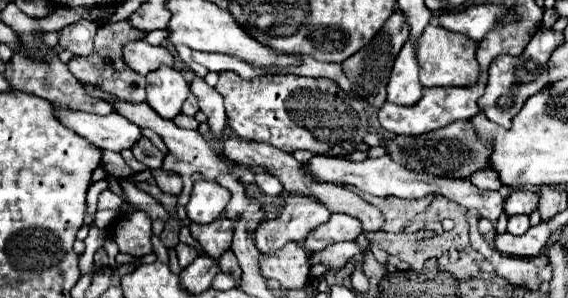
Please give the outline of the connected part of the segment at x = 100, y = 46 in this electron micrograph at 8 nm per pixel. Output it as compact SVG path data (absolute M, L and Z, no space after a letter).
M116 21L116 23L106 23L98 27L98 33L94 37L94 53L90 53L88 57L72 57L68 61L68 69L72 69L72 75L86 83L86 85L94 85L98 89L104 89L108 93L114 93L120 99L126 101L134 101L140 103L146 99L146 87L144 87L144 77L138 75L136 71L132 71L122 57L122 49L124 45L128 45L128 41L138 41L144 39L146 33L140 33L140 29L132 29L132 25L128 25L128 21Z

